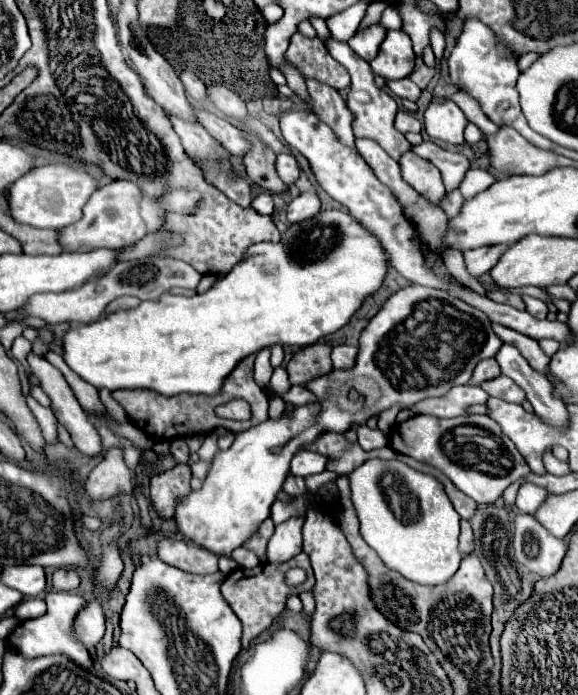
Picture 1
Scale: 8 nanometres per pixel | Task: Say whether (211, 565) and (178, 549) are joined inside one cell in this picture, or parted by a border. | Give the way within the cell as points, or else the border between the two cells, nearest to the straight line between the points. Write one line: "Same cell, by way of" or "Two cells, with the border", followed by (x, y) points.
Same cell, by way of (194, 563)

